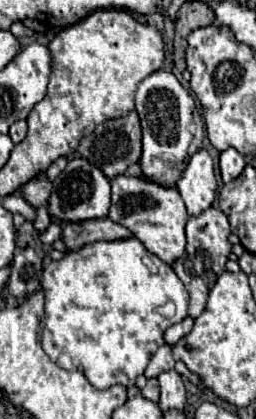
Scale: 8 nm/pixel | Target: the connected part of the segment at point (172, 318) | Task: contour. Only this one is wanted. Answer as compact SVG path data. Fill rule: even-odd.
M137 237L125 241L99 241L85 245L77 253L67 251L61 261L49 263L43 269L41 287L45 293L43 351L59 367L83 371L97 389L109 389L117 383L135 389L135 379L143 375L153 353L165 343L163 331L187 317L189 295L183 283L171 271L171 265L151 255ZM143 257L149 257L153 265L145 265Z

